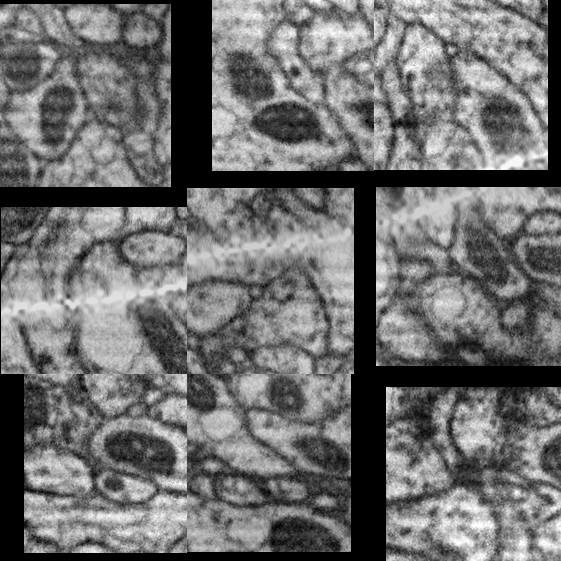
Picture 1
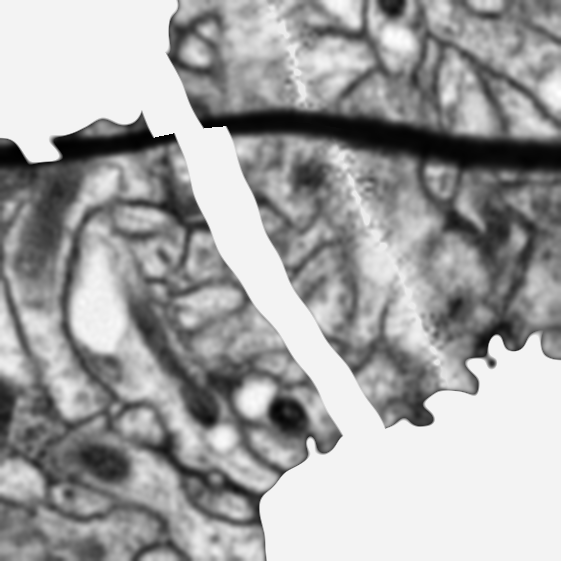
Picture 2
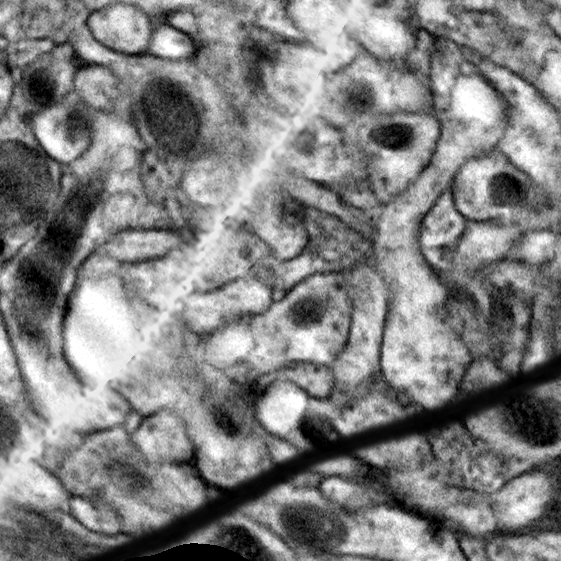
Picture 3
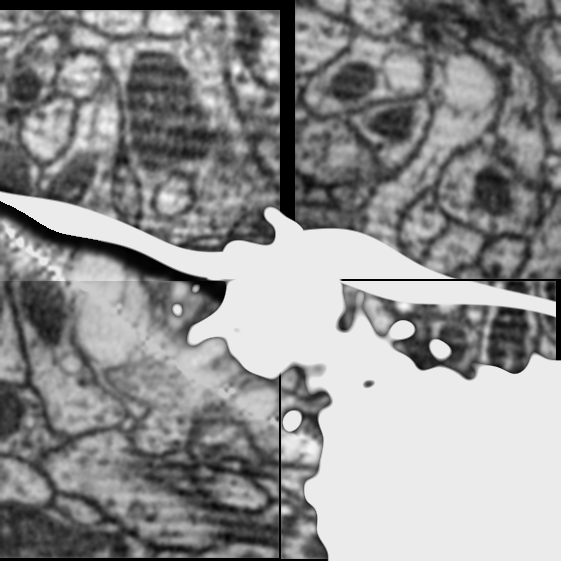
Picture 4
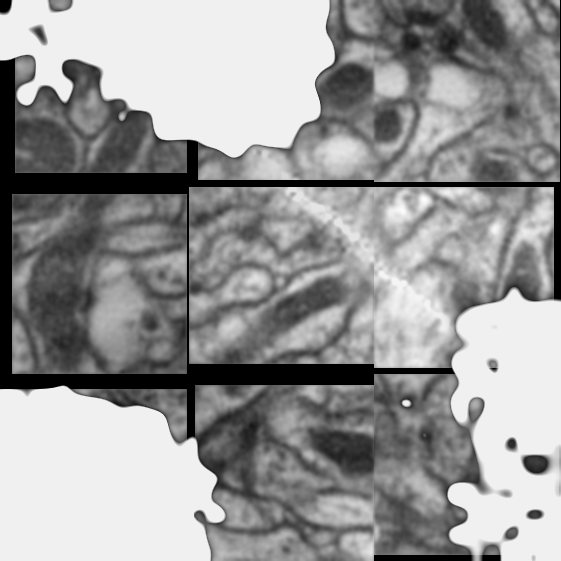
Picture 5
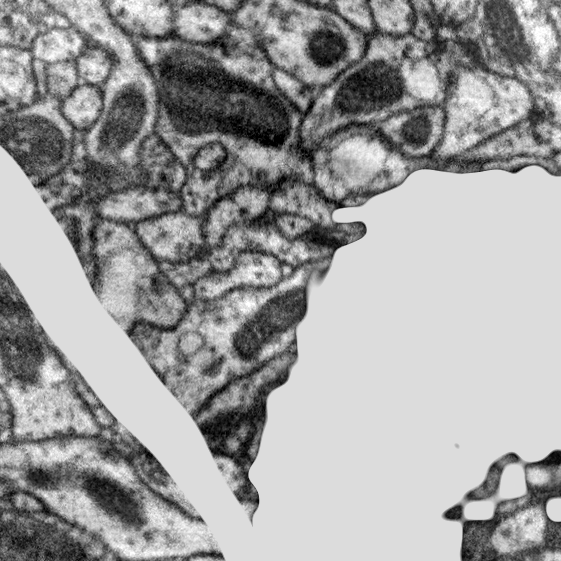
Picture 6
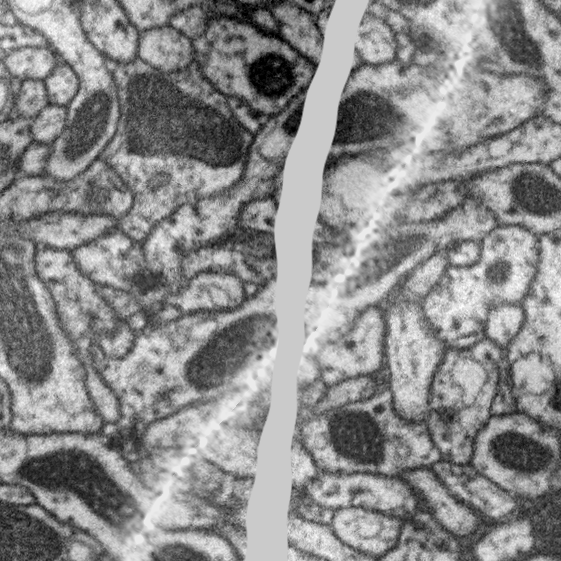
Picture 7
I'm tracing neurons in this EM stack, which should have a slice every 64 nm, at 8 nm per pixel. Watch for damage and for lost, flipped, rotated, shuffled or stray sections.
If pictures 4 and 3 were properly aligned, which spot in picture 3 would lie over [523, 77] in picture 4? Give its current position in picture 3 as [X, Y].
[530, 99]

